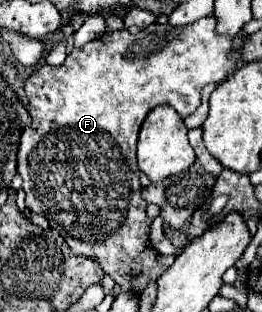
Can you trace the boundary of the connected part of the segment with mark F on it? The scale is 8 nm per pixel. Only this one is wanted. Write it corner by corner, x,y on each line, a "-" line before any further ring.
203,17
185,29
153,23
137,35
131,35
127,29
113,31
69,51
65,63
59,67
39,67
25,81
31,123
21,129
17,173
23,179
27,209
35,215
45,215
75,255
97,261
121,291
129,295
139,295
165,271
159,263
159,253
149,241
151,219
145,213
147,203
141,197
135,159
137,133
147,113
157,105
171,105
179,117
191,115
201,105
201,89
209,83
225,81
227,73
241,65
239,51
231,51
233,39
217,37
215,23
215,17

